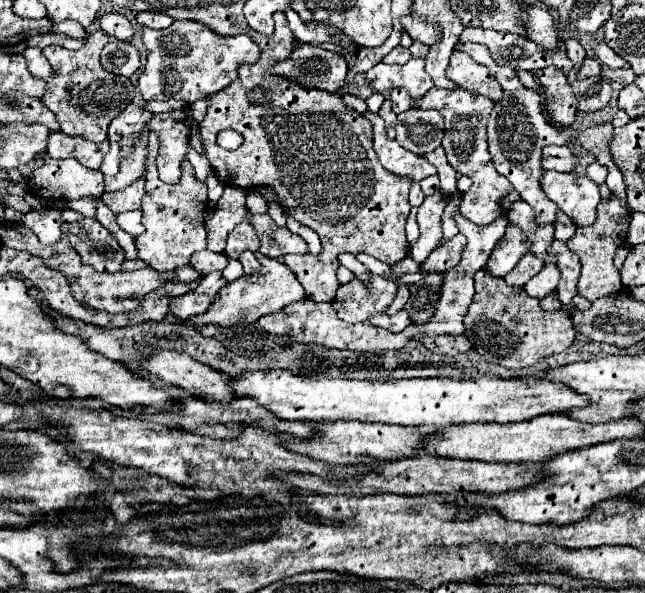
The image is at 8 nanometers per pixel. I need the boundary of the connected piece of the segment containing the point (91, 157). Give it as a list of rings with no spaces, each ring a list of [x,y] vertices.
[[[52,133],[48,137],[48,147],[46,153],[54,159],[66,159],[74,157],[80,163],[84,163],[90,169],[98,169],[102,157],[108,153],[110,145],[108,141],[104,143],[92,143],[84,137],[68,137],[66,133]]]

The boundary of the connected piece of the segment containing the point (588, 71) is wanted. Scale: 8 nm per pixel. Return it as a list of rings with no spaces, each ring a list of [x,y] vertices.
[[[586,57],[584,59],[584,65],[580,67],[580,71],[578,71],[578,75],[580,77],[592,77],[592,75],[600,75],[600,63],[598,63],[598,59],[592,59],[592,57]]]

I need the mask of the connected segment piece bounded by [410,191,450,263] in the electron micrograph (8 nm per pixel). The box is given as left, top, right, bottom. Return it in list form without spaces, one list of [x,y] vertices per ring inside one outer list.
[[[438,191],[424,199],[424,203],[418,207],[418,225],[420,225],[420,237],[416,243],[410,245],[410,257],[416,263],[424,263],[426,257],[438,247],[442,239],[442,227],[440,217],[444,207],[448,205],[450,195],[444,191]]]

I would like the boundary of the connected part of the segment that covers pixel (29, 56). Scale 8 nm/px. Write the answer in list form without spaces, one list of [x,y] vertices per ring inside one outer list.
[[[28,47],[24,51],[24,57],[28,61],[28,71],[34,77],[40,77],[40,79],[46,81],[52,75],[52,67],[50,67],[50,63],[46,61],[46,57],[42,55],[42,51],[38,47]]]

